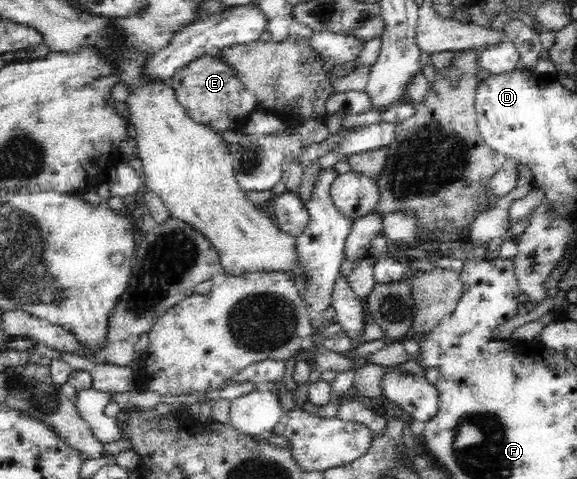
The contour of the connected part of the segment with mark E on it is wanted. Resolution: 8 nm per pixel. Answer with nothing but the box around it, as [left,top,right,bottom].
[169,51,259,133]

